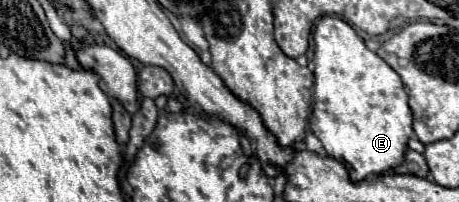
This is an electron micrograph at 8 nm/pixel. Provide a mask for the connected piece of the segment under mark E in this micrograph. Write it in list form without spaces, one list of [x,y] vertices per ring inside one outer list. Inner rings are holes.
[[[323,16],[315,26],[315,56],[313,56],[313,104],[309,126],[311,132],[319,138],[325,152],[349,168],[353,182],[365,180],[369,174],[383,174],[391,168],[397,168],[403,162],[407,140],[413,134],[411,122],[413,114],[407,104],[409,96],[397,72],[385,64],[375,52],[371,52],[355,30],[337,16]]]

